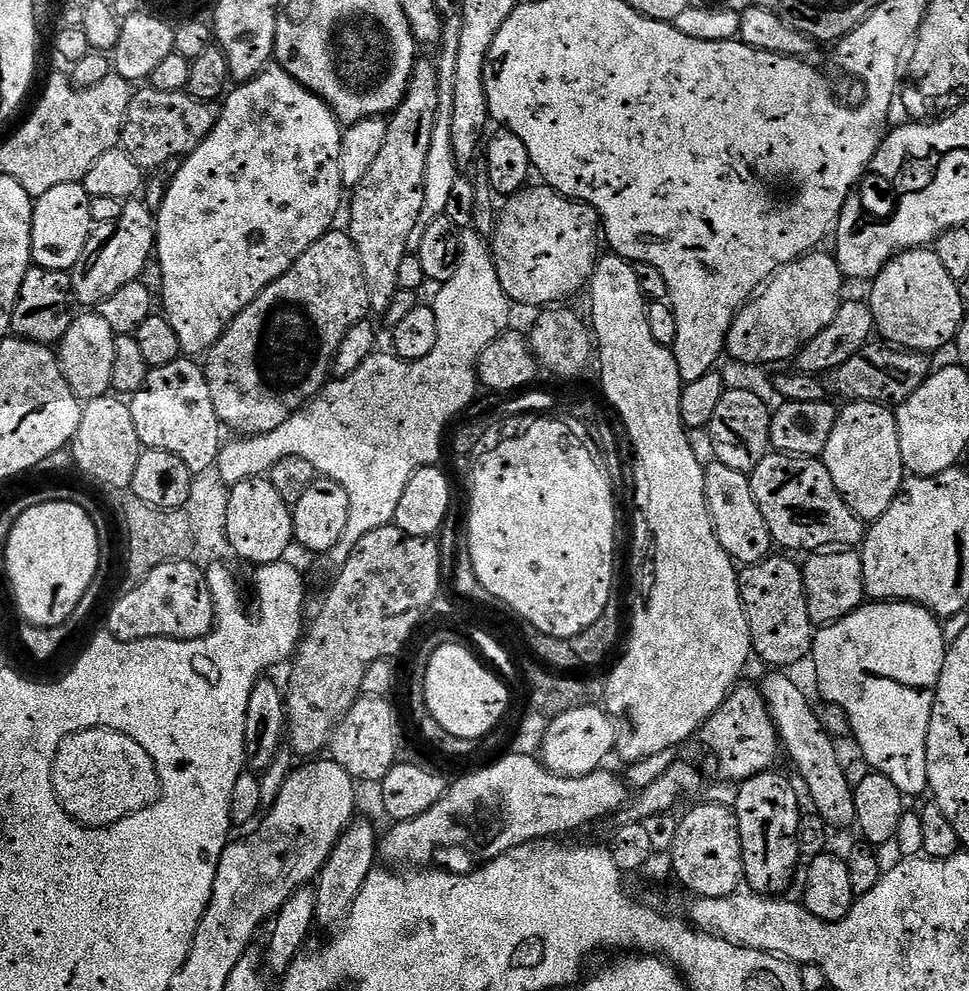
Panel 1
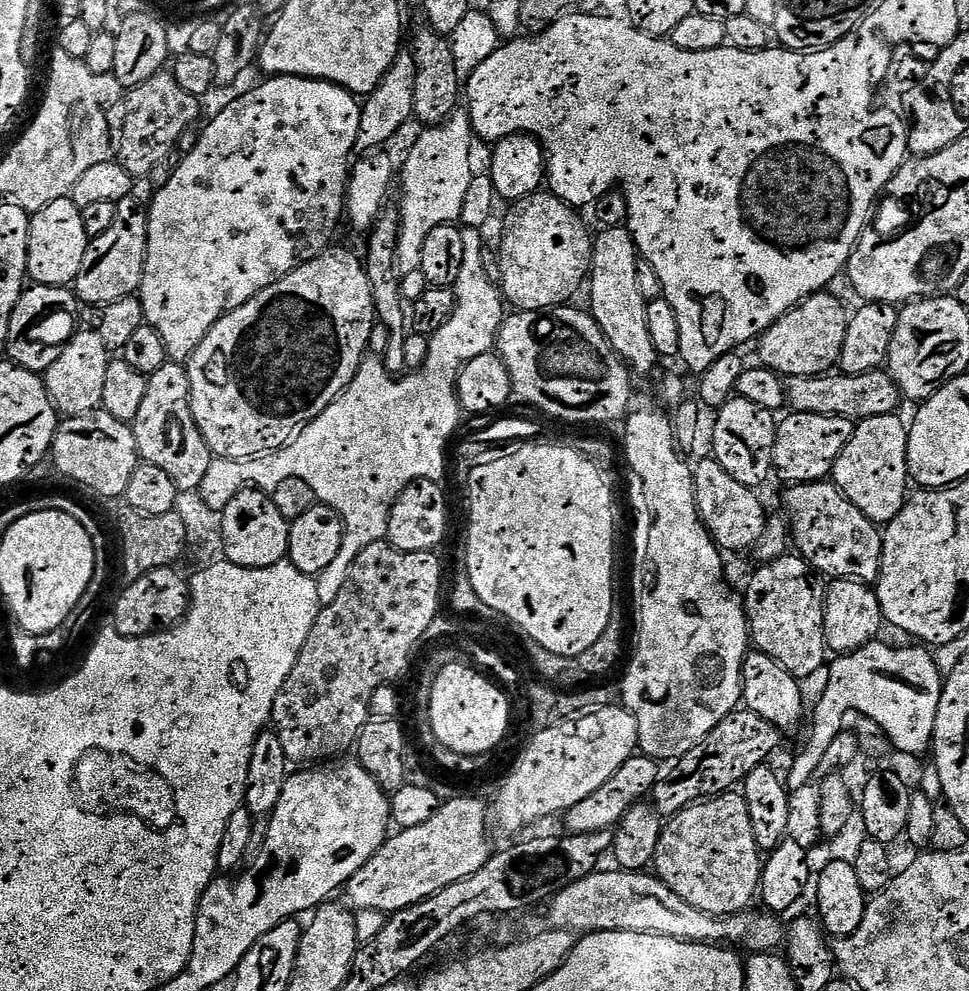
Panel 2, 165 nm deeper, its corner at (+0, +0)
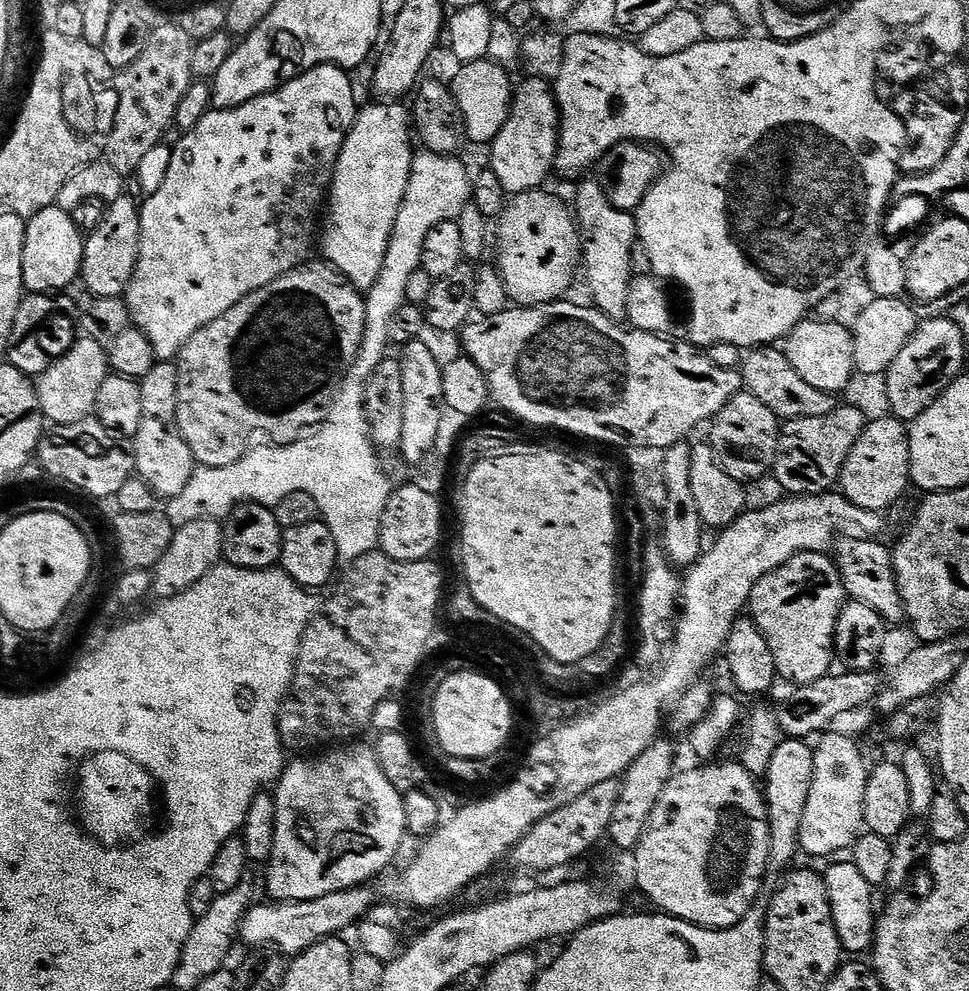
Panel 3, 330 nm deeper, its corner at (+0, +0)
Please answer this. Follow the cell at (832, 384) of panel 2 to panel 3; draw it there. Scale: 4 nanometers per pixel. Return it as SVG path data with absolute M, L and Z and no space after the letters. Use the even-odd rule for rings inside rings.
M765 346L747 353L744 360L744 376L742 372L742 384L749 393L758 397L779 418L785 421L801 420L802 418L818 418L830 414L838 407L838 400L831 392L818 390L818 386L810 386L798 370L788 360L779 347Z

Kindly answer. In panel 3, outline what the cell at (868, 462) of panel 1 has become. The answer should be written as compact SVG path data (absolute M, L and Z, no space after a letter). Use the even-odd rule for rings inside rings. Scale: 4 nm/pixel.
M895 419L873 420L865 427L859 442L848 455L844 470L840 473L839 491L850 503L871 512L887 513L887 508L892 508L910 489L910 465L912 454L910 446L902 438L900 441L901 425Z

